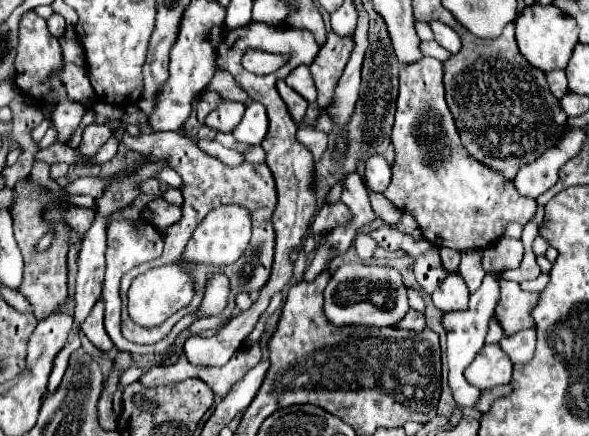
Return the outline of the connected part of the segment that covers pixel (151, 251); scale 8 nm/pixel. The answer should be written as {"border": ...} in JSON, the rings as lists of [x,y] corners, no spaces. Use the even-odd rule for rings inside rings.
{"border":[[[117,219],[117,221],[111,221],[109,227],[107,227],[107,253],[105,253],[105,257],[107,257],[107,273],[105,273],[105,285],[103,285],[103,295],[101,295],[101,299],[105,301],[105,331],[107,331],[107,335],[111,337],[111,341],[115,343],[115,347],[117,347],[119,351],[127,351],[127,353],[131,353],[131,355],[167,353],[167,351],[171,349],[173,341],[177,339],[177,335],[179,335],[181,331],[185,331],[185,329],[193,323],[193,319],[195,319],[193,315],[183,317],[183,319],[171,329],[171,333],[169,333],[167,337],[163,337],[159,343],[153,343],[153,345],[137,345],[137,343],[127,341],[127,339],[121,335],[121,297],[119,297],[121,277],[123,277],[129,269],[133,269],[133,267],[137,267],[137,265],[141,265],[141,263],[145,263],[145,261],[157,259],[157,257],[161,255],[161,251],[163,251],[163,237],[161,237],[161,233],[159,233],[151,223],[147,223],[147,227],[141,227],[141,229],[139,229],[135,219]]]}

